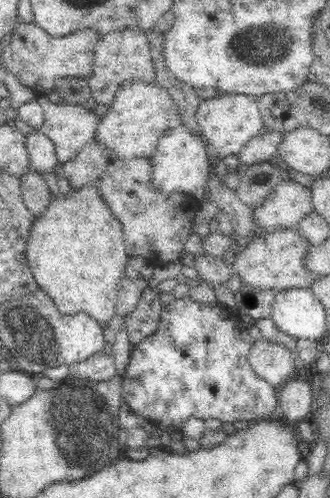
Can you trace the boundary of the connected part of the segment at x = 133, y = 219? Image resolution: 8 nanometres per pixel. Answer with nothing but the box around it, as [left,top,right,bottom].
[54,139,201,264]

